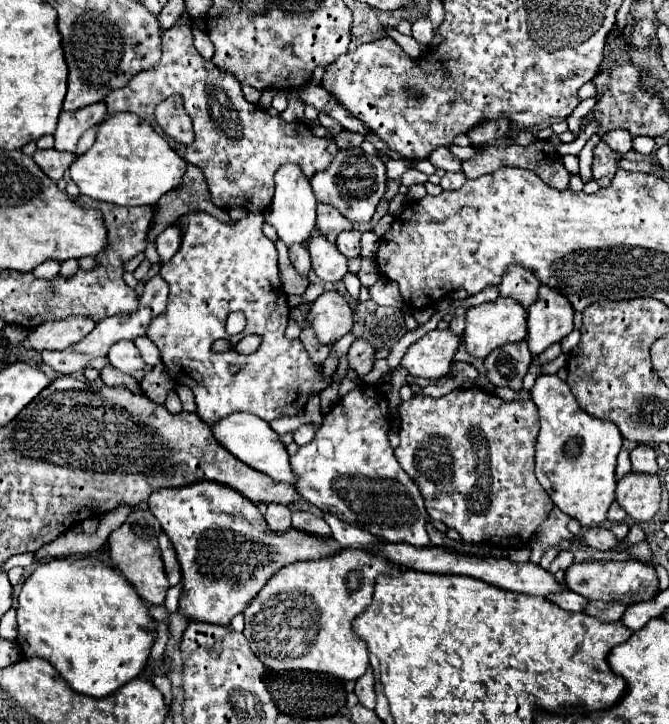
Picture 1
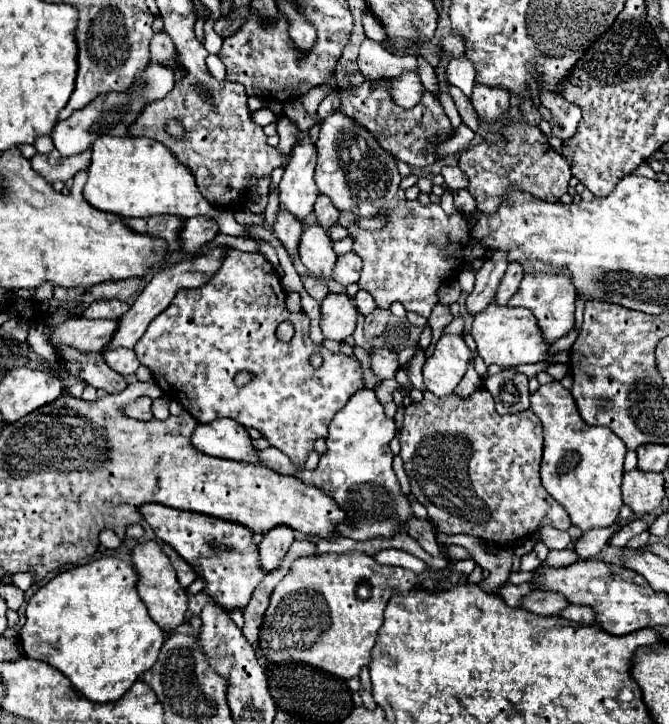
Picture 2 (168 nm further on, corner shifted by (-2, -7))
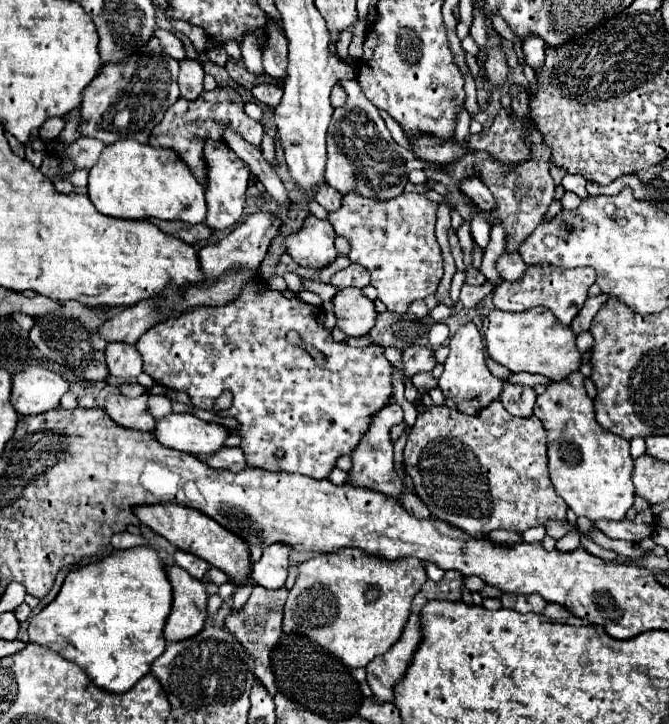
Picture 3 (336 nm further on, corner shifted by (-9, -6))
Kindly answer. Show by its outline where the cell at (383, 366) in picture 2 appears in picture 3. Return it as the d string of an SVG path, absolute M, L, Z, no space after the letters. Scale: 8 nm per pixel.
M411 345L409 349L403 351L403 365L405 365L403 373L409 375L409 377L413 377L413 375L417 375L421 371L433 371L435 363L437 363L435 353L429 347Z

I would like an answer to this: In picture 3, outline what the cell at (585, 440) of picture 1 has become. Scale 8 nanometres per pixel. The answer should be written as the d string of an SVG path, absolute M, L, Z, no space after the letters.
M575 373L575 385L569 381L551 383L547 391L537 397L535 415L541 419L547 433L551 481L567 507L573 509L577 517L587 517L591 521L625 519L635 497L629 441L605 431L597 423L593 401L583 385L583 375Z

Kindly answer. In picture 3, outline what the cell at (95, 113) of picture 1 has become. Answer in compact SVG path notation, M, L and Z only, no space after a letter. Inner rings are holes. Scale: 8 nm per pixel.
M153 35L149 43L133 53L127 61L121 63L105 63L105 69L101 69L99 77L85 89L83 93L83 103L81 103L81 135L101 139L103 143L115 143L119 139L137 139L139 143L147 143L151 131L155 125L161 123L165 111L179 99L179 87L177 87L177 71L179 71L179 61L169 57L159 39ZM129 93L129 123L127 127L117 127L115 117L119 113L119 101Z

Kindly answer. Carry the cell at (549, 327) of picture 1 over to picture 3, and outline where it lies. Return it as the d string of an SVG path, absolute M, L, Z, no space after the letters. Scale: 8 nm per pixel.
M533 265L527 267L521 279L503 281L493 293L493 305L495 309L509 311L509 313L521 313L525 311L525 307L547 307L563 325L569 325L573 317L581 311L587 299L587 291L593 283L595 283L595 269L591 267L561 269L551 265Z

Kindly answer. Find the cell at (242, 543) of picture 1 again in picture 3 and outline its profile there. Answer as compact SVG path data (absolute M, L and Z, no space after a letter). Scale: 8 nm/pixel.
M155 503L155 505L135 505L133 513L153 531L163 535L169 543L179 547L181 551L189 551L197 555L199 559L207 561L209 565L221 569L229 575L233 583L241 583L249 579L251 575L251 561L249 561L249 547L245 541L239 541L237 535L229 533L227 529L221 529L217 521L211 517L205 517L201 511L177 503Z

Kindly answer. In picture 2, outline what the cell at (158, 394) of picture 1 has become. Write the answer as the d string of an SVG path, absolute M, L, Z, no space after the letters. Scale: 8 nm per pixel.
M140 396L134 402L130 402L124 410L126 416L136 418L136 420L152 420L152 398Z

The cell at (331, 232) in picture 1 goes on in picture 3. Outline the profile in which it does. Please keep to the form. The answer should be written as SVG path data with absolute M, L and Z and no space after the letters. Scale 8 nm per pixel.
M321 183L321 185L317 187L315 201L317 201L319 205L323 205L327 211L333 211L333 209L341 207L341 193L339 193L337 189L333 189L331 185Z

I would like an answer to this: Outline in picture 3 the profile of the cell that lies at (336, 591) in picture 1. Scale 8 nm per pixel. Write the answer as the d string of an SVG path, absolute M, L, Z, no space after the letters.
M341 549L339 553L311 557L309 561L299 563L297 571L295 587L289 591L285 605L283 631L303 633L311 641L331 651L347 667L365 667L373 657L385 653L399 639L411 611L413 593L417 593L417 589L421 589L421 585L427 581L425 565L419 559L407 557L401 561L387 561L369 557L361 549Z

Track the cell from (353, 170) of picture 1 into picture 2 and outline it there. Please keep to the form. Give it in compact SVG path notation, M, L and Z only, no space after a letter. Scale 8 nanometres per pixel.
M332 112L320 122L318 148L318 166L316 166L316 186L326 194L340 212L350 212L362 218L374 218L398 192L402 176L398 174L394 156L378 146L376 138L368 130L362 130L350 118Z

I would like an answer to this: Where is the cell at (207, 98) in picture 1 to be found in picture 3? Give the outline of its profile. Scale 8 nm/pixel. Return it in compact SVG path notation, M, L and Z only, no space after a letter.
M215 89L215 91L203 91L197 101L185 101L179 99L177 105L169 107L161 125L153 129L153 137L149 137L149 145L153 147L165 147L179 153L179 157L187 163L187 167L193 171L197 181L201 185L207 185L205 177L205 161L203 161L203 145L207 139L221 139L221 125L229 125L229 129L237 129L251 145L259 149L263 139L263 125L243 111L241 95L235 89Z

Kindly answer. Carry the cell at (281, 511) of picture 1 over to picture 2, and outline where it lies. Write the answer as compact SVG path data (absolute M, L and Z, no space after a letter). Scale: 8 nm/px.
M274 526L268 534L264 534L260 542L260 562L264 570L272 570L280 564L284 554L294 542L294 530L290 526Z

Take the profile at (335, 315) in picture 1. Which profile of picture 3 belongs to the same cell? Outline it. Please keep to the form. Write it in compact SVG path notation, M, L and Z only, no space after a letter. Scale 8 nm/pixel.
M339 289L333 297L337 327L347 337L367 335L375 325L375 305L363 295L361 289Z

